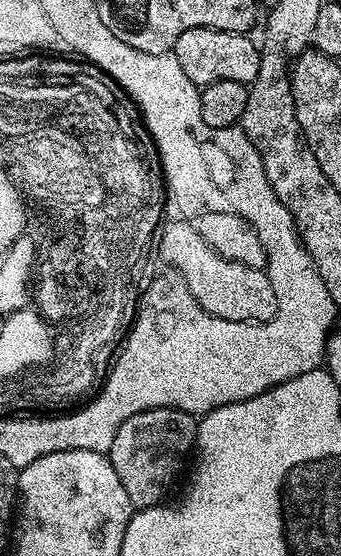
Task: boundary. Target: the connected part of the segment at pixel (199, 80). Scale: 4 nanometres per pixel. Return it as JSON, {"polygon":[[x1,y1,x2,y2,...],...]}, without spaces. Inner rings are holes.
{"polygon":[[201,27,188,29,176,37,173,54,176,61,180,61,180,69,201,89,212,85,216,81,240,81,249,85,260,73,260,57,262,56,259,44,250,40,251,36,236,31,217,31]]}

